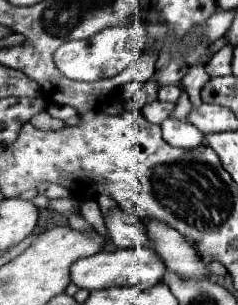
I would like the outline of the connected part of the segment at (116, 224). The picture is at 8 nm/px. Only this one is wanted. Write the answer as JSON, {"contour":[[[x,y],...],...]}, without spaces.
{"contour":[[[121,209],[111,211],[111,215],[105,217],[105,225],[109,229],[109,235],[117,247],[147,247],[155,249],[155,243],[147,237],[147,229],[143,229],[143,223],[137,221],[137,217],[123,213]]]}

